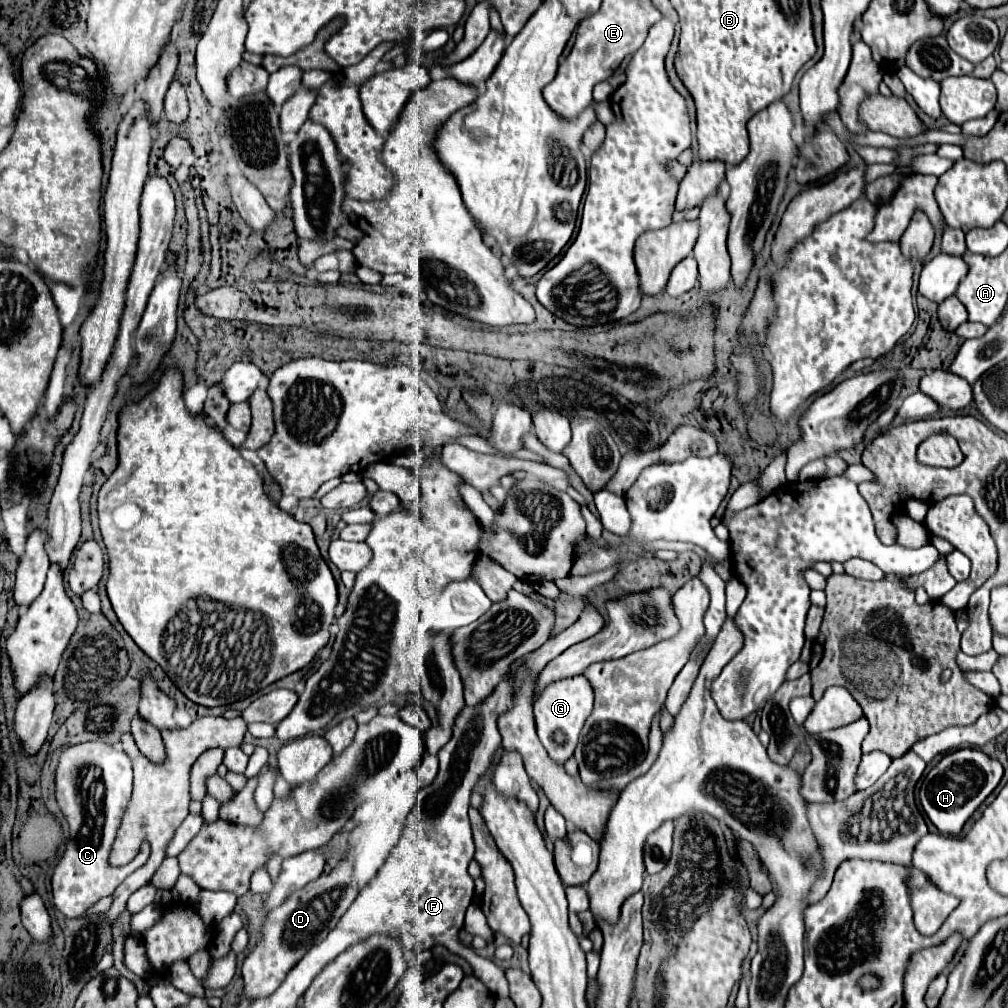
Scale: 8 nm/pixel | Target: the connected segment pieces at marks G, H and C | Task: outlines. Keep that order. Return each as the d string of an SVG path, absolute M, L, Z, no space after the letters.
M584 675L568 677L562 681L552 681L536 699L534 703L534 717L536 717L536 729L542 745L546 747L548 755L564 763L574 755L574 749L578 745L578 737L582 731L584 721L592 713L592 703L594 703L594 689L590 681L586 681Z
M976 747L958 749L954 753L948 753L928 773L920 789L920 803L940 833L958 835L964 823L970 819L970 815L978 809L978 805L996 789L1000 779L1002 779L1000 761L988 757Z
M80 743L68 747L60 755L56 769L56 799L70 825L66 851L52 875L52 899L56 909L66 917L80 917L102 897L114 889L138 867L148 861L150 845L144 841L138 855L124 867L110 865L110 849L118 835L118 825L126 813L133 788L133 769L130 757L104 743Z

